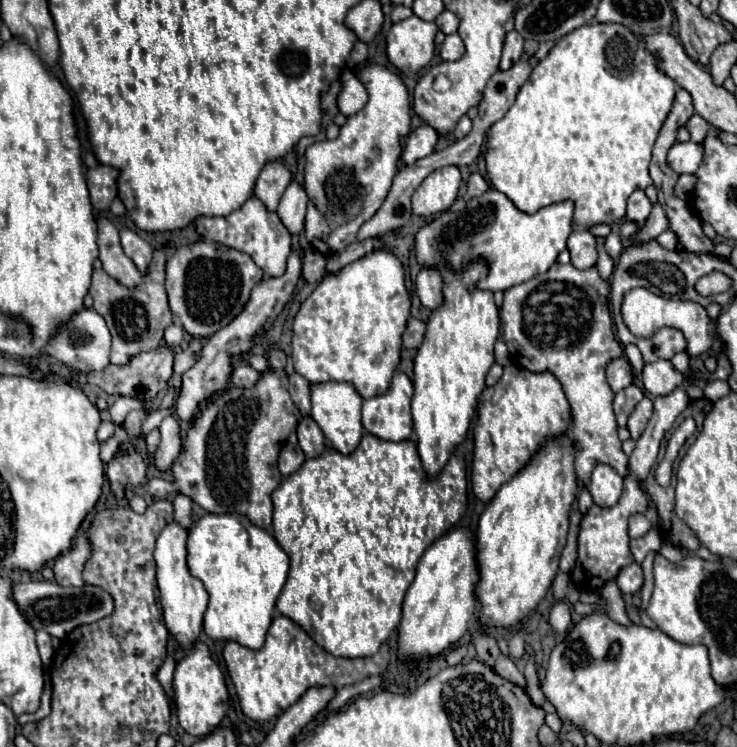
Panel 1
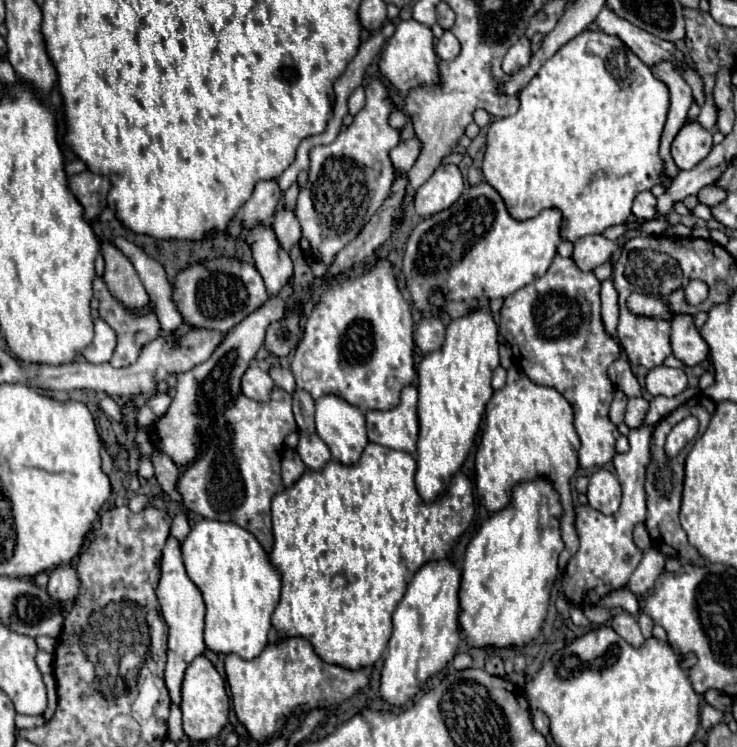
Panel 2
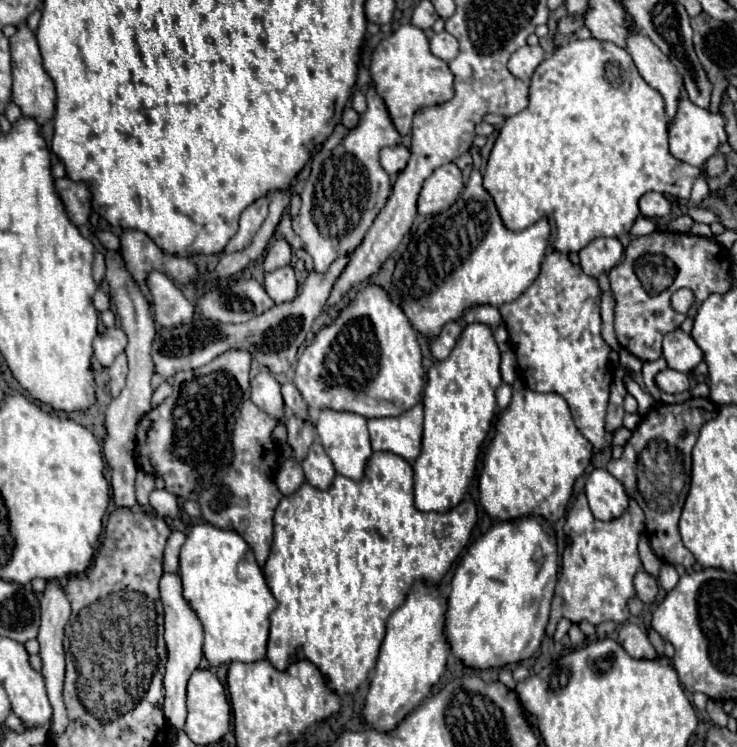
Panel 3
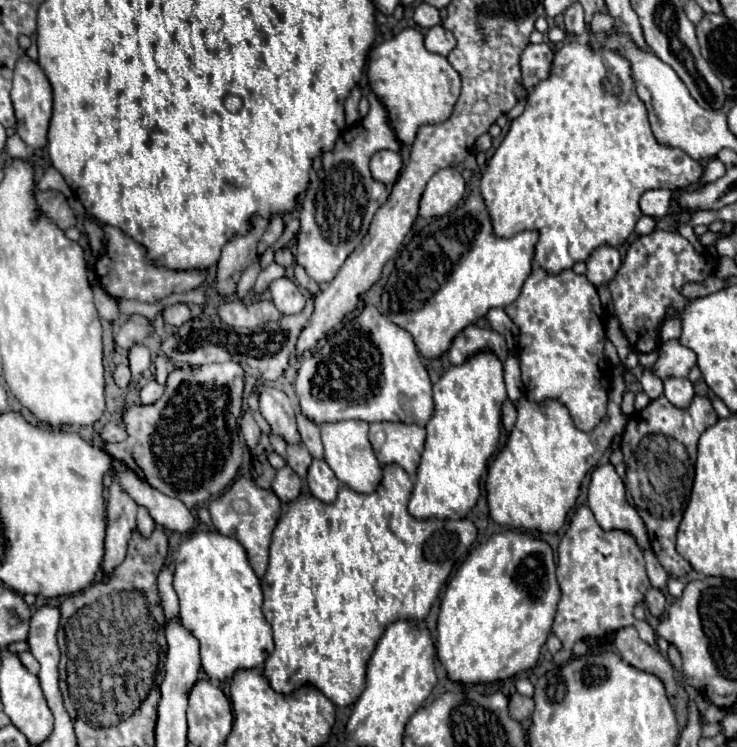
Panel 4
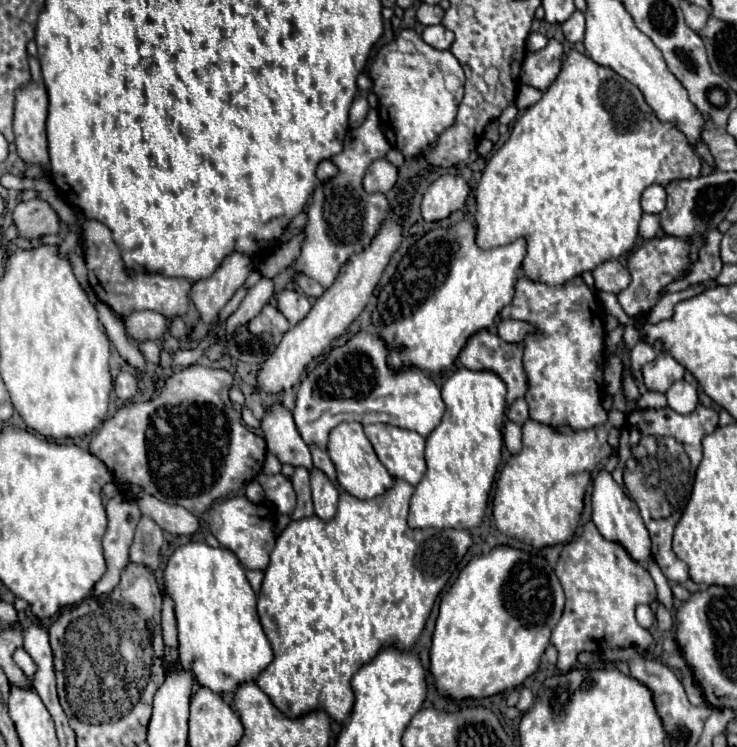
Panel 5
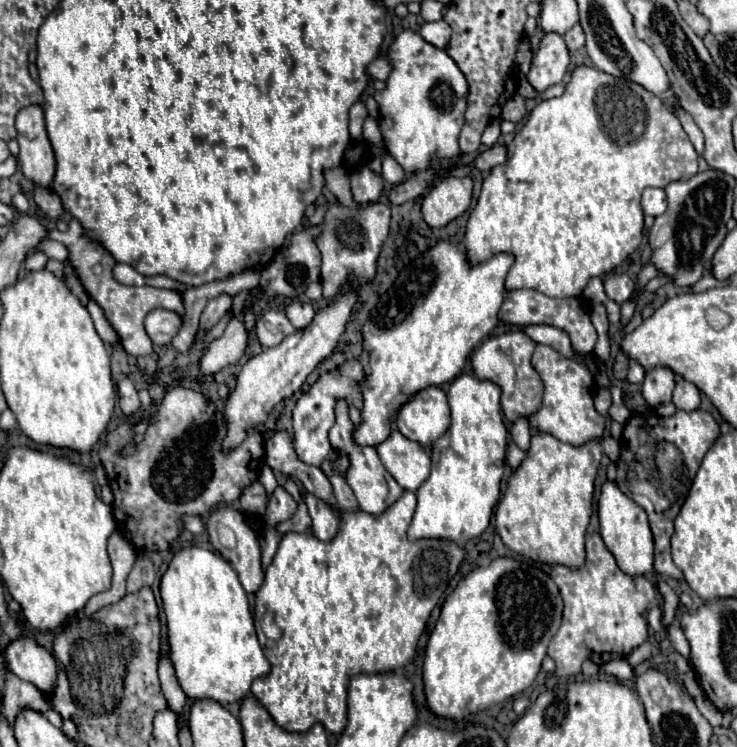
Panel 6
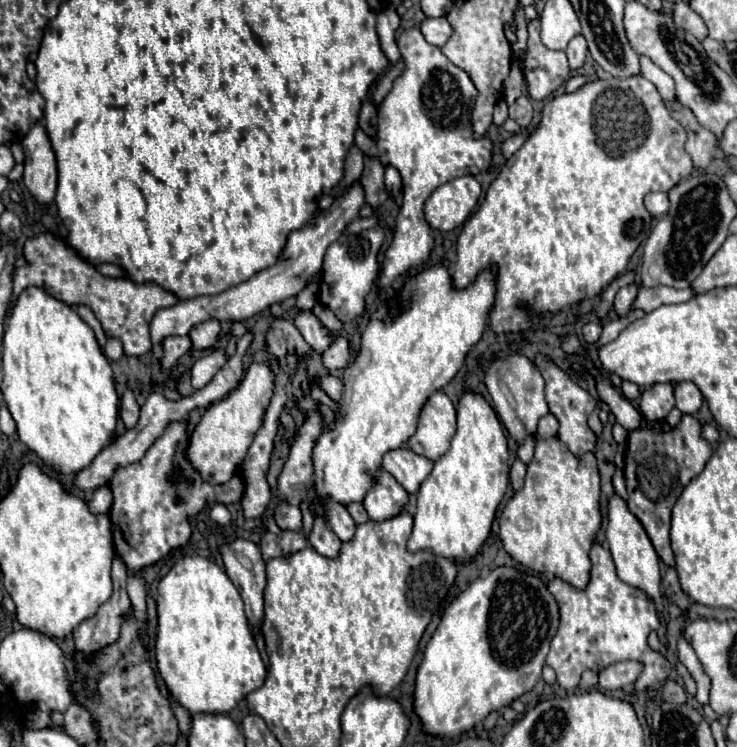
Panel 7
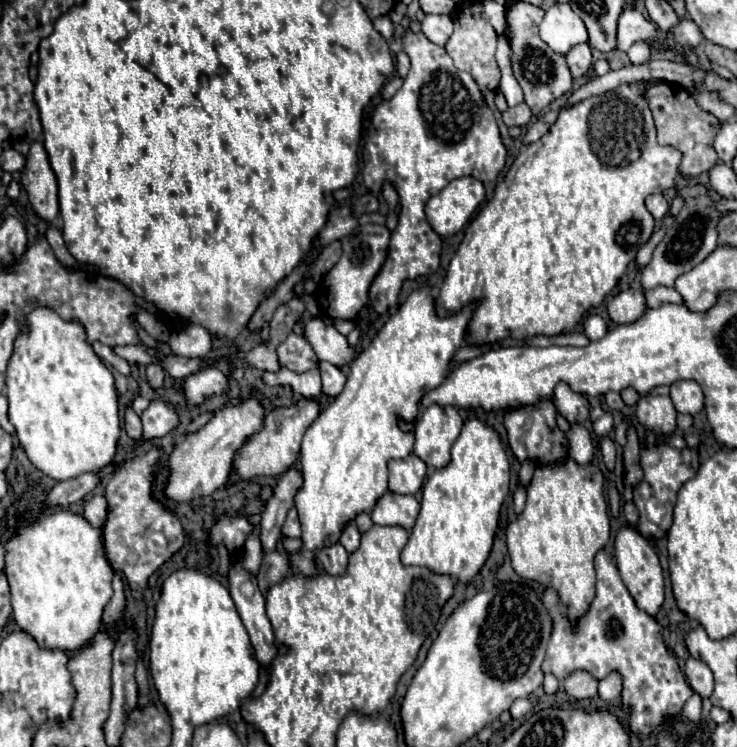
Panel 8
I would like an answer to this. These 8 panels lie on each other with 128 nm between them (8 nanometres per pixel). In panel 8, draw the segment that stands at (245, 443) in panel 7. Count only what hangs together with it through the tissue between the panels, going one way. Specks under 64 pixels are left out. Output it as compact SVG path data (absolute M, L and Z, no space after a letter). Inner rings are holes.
M252 392L252 396L242 400L240 406L222 408L204 428L200 428L196 434L188 434L184 442L180 442L168 456L168 482L164 488L164 496L174 502L192 502L222 488L228 480L236 448L240 448L240 444L244 444L244 440L252 436L256 428L260 428L262 418L264 406L260 404L258 392Z

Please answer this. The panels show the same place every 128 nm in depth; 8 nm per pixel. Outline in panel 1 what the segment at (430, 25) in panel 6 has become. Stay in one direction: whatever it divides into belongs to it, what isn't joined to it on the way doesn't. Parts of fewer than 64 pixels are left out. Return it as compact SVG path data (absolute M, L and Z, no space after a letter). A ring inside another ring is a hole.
M458 34L446 36L444 44L440 46L440 56L442 60L458 60L464 54L464 42Z

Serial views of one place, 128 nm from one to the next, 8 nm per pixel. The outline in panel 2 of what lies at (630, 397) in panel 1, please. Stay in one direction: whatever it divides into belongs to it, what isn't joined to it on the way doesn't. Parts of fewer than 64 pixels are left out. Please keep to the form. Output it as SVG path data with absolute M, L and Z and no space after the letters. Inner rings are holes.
M616 390L614 402L612 402L612 406L610 406L610 420L612 420L614 424L624 422L624 410L626 410L626 402L628 402L626 394L624 394L622 390Z

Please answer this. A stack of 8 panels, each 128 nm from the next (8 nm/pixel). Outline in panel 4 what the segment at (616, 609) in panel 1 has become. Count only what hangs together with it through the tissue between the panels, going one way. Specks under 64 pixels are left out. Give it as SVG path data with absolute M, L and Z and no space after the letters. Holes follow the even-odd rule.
M634 628L618 630L614 640L612 640L612 646L620 654L620 658L624 662L628 662L630 666L658 676L662 680L662 684L664 684L664 688L666 688L670 698L676 696L678 688L676 688L674 670L670 666L670 662L664 656L660 656L658 650L654 650L648 644L644 644Z

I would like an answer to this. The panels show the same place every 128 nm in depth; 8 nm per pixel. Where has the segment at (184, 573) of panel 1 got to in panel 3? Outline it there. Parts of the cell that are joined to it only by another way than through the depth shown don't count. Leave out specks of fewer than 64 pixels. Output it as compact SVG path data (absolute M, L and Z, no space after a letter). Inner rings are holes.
M164 574L160 580L160 596L164 604L164 640L167 647L166 674L164 674L164 718L168 728L184 730L186 722L186 684L202 660L202 624L188 608L182 596L178 574Z

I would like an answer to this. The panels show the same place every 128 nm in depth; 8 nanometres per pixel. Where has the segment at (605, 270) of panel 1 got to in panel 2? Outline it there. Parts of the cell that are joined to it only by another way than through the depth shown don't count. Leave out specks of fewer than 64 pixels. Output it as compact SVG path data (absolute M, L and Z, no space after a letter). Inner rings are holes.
M610 280L602 282L602 322L608 336L616 338L618 324L618 292Z

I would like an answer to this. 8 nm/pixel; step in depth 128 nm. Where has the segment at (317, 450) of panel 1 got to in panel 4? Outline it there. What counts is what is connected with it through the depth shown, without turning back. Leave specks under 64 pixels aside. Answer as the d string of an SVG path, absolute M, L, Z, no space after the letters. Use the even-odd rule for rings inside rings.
M312 460L310 468L308 468L308 486L314 498L318 498L324 504L332 504L336 500L340 482L334 476L334 472L330 470L330 466L324 460Z

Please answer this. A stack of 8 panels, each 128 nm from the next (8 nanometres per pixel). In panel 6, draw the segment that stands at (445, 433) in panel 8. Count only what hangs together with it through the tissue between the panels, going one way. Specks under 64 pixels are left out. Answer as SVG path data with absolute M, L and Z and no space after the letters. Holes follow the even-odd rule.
M436 386L418 392L398 410L394 424L408 440L430 450L432 444L450 428L446 394Z

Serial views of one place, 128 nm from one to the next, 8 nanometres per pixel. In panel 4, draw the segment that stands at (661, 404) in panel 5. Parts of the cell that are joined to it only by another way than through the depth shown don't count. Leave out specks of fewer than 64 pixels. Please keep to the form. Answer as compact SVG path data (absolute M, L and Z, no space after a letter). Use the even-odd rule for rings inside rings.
M644 368L644 374L642 374L642 378L640 378L640 384L642 384L644 392L646 392L652 400L656 400L656 398L663 394L662 380L660 380L660 378L656 378L648 368Z

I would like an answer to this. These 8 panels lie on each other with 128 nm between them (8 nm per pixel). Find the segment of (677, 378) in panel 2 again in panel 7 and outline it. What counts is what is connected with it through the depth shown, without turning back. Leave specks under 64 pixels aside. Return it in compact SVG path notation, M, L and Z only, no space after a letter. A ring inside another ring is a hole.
M692 382L674 384L674 396L676 396L676 408L682 414L696 414L702 406L702 392Z

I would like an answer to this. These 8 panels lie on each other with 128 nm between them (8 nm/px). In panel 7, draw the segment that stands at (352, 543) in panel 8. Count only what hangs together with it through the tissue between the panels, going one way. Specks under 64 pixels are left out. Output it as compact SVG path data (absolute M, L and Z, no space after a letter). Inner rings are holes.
M328 502L326 506L326 516L328 516L328 524L334 530L334 534L342 540L342 542L350 542L356 534L356 524L352 520L352 516L348 514L348 510L336 502Z

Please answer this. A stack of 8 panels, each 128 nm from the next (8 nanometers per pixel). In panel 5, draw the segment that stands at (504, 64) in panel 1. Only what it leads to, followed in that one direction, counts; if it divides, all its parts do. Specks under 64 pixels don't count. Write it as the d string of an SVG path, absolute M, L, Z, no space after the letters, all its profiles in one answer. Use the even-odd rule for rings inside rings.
M550 38L544 50L526 56L522 64L520 82L534 86L538 90L546 90L556 80L562 68L562 58L564 58L562 44L556 38Z

